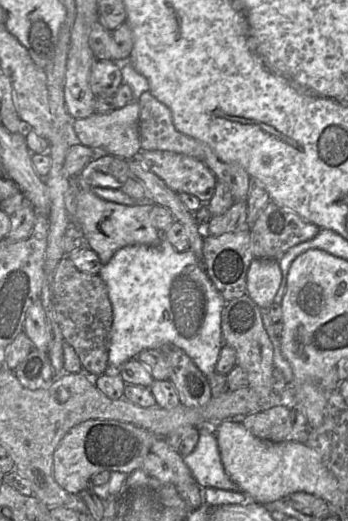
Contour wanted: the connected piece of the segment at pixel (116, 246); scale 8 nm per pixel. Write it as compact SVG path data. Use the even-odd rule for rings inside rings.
M80 187L75 196L76 223L84 238L85 246L97 253L103 265L108 263L121 248L132 245L157 245L162 234L152 225L152 205L125 206L102 200L91 188Z

